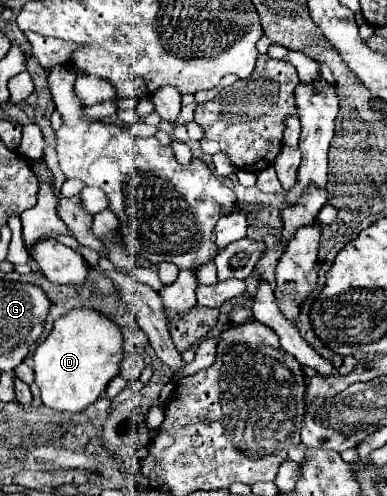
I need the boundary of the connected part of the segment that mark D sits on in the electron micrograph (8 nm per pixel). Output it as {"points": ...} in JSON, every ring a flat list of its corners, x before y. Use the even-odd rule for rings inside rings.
{"points":[[74,308,60,316,54,322,52,332,48,338,36,348,34,352,34,374,36,374,36,384,42,392,42,404,60,412,82,412,90,404,94,404,100,394,106,390,108,382,118,376,120,372,120,362,124,358,124,344,126,338,120,332,118,324,108,318,106,314,94,310,94,308]]}

